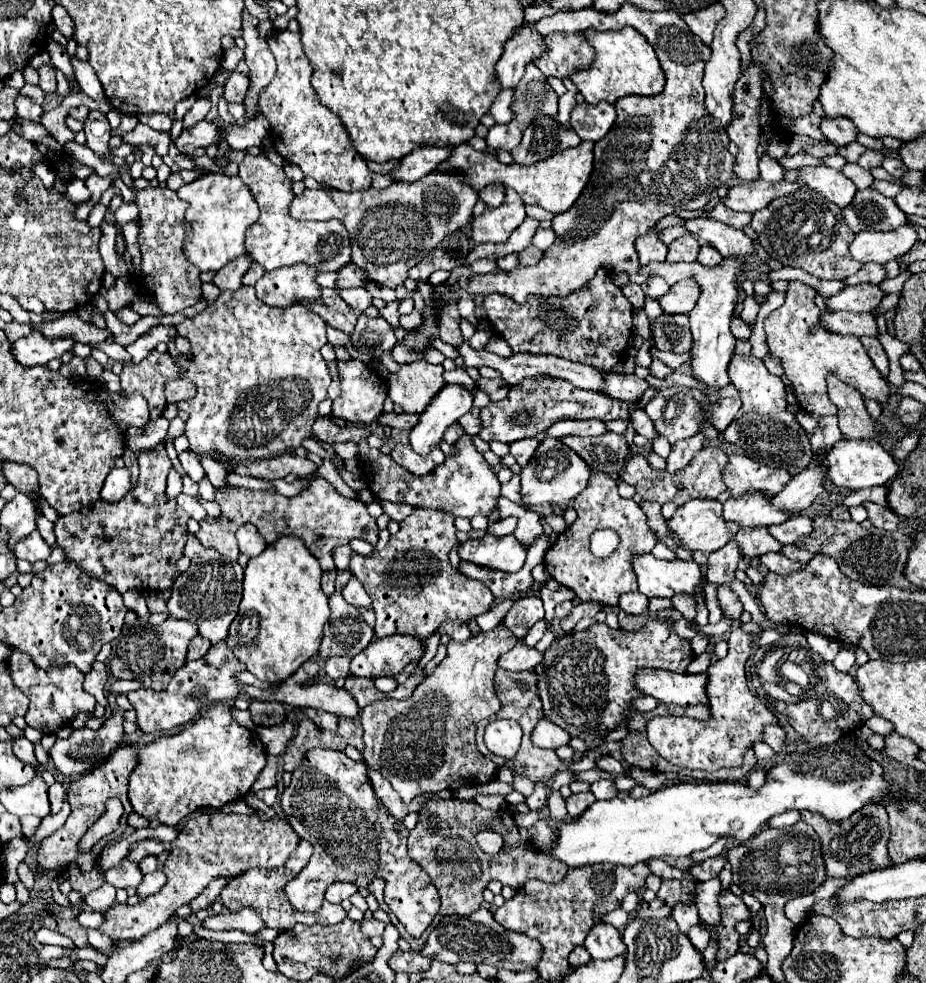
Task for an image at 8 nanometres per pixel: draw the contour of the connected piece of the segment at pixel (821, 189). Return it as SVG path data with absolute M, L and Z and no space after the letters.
M804 167L798 177L806 187L820 193L824 199L836 203L840 209L848 207L854 199L856 185L836 169L828 167Z

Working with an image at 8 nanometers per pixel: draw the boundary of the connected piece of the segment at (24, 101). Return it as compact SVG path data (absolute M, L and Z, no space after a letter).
M20 95L18 101L16 101L16 111L18 111L18 117L30 119L30 121L38 121L44 109L34 99L30 99L26 95Z

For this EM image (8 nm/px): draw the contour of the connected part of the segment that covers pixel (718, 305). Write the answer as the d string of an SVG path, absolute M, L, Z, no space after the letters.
M734 257L724 259L716 267L704 267L704 265L698 265L696 261L692 261L692 263L664 261L664 263L648 263L642 267L642 273L660 275L670 286L678 283L680 279L688 279L688 277L698 281L700 299L690 313L690 329L692 329L692 341L694 341L692 349L690 349L690 355L692 355L690 369L692 369L692 377L698 379L700 383L704 383L704 397L712 405L722 401L718 391L730 383L730 377L726 371L730 357L734 353L734 335L730 331L730 317L732 317L732 311L736 309L736 293L738 293L736 275L740 271L742 271L742 263Z

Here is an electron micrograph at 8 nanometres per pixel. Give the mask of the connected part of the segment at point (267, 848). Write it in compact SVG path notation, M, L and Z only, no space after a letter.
M198 813L194 819L188 819L186 825L182 827L180 835L172 841L172 849L170 855L164 863L164 873L168 875L168 883L154 895L148 895L144 901L140 901L138 905L112 905L106 913L104 913L104 923L98 927L100 933L108 935L110 939L114 939L116 943L126 943L126 941L138 941L140 937L148 935L150 931L154 931L156 927L160 927L162 923L166 923L178 907L188 905L194 897L198 897L204 887L216 879L216 877L238 877L244 871L252 869L252 867L264 867L264 869L274 869L286 863L286 859L290 857L290 853L298 847L300 839L298 835L292 831L292 827L286 823L286 819L268 819L262 821L258 813L250 813L250 815L234 815L234 813Z

